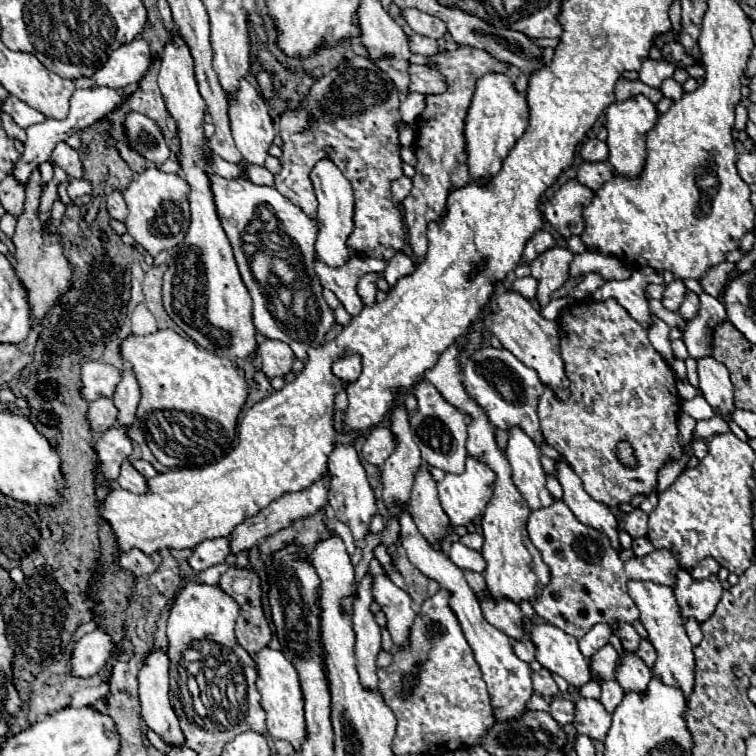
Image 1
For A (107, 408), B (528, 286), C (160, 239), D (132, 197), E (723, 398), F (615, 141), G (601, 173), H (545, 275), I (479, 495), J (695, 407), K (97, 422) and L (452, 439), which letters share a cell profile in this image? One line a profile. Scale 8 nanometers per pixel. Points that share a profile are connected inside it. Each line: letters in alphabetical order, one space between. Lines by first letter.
A K
B
C D
E
F
G
H
I
J
L

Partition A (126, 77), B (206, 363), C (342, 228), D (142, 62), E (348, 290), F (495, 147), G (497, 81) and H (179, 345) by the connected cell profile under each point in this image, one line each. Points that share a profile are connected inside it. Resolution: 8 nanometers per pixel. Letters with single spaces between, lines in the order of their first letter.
A D
B H
C
E
F G

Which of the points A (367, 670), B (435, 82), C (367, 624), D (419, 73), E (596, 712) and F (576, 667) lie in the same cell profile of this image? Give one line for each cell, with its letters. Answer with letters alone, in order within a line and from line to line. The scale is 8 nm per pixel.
A C
B D
E
F

